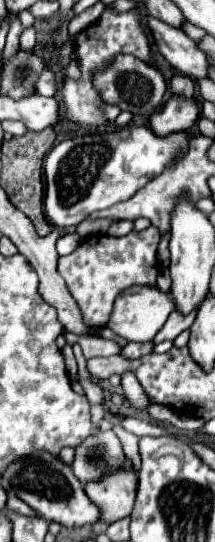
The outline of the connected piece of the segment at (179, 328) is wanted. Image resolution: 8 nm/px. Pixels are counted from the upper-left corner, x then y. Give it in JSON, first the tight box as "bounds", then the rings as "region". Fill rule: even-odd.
{"bounds":[153,308,195,344],"region":[[[173,308],[173,312],[167,318],[167,322],[157,332],[157,336],[153,338],[153,342],[157,344],[157,342],[163,342],[163,340],[175,340],[177,334],[181,334],[183,330],[187,330],[193,324],[193,320],[195,320],[195,312],[181,316],[181,312],[177,308]]]}

